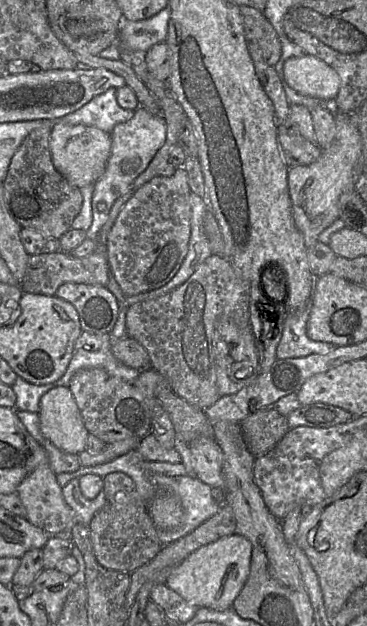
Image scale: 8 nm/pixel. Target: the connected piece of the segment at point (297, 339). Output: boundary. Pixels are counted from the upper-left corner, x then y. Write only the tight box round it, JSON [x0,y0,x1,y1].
[276,273,334,359]

